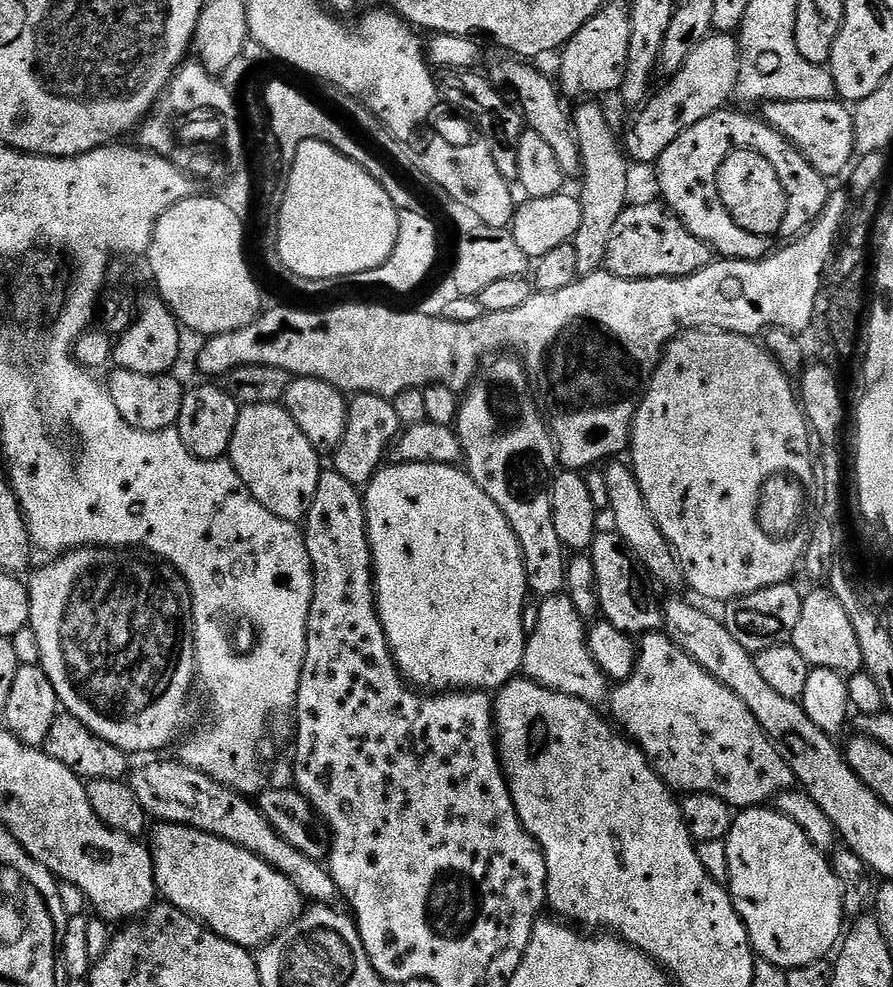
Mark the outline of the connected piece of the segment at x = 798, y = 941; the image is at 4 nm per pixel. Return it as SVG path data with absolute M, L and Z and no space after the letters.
M768 806L741 811L733 819L724 845L728 863L726 887L736 913L746 926L752 951L759 959L769 960L774 962L774 966L787 970L825 959L829 955L827 952L831 953L841 943L846 923L844 891L829 857L812 845L810 838L806 838L806 834L791 818Z

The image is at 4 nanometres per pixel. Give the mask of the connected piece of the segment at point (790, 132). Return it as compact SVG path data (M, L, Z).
M839 99L770 100L763 105L762 119L782 134L826 178L849 171L856 156L853 109Z

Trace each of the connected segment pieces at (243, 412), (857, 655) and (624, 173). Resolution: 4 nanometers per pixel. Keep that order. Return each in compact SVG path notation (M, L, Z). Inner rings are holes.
M246 404L241 407L238 422L234 426L234 438L228 447L227 459L231 460L238 478L250 490L250 494L270 514L283 520L300 522L305 519L318 490L318 478L322 471L321 453L298 430L298 422L290 418L280 404Z
M824 586L814 588L816 589L812 593L804 596L802 615L798 617L798 626L794 626L790 643L812 668L834 670L845 678L853 676L864 667L862 649L858 644L853 623L832 591Z
M580 102L571 113L572 130L576 133L576 145L580 151L580 166L584 185L578 191L582 206L582 226L572 241L578 250L578 277L589 276L604 268L606 246L610 242L610 230L618 222L628 200L628 168L630 161L618 139L618 132L612 129L608 116L600 102Z

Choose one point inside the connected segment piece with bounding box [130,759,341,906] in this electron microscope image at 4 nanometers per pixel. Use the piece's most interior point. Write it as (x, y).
(171, 792)

